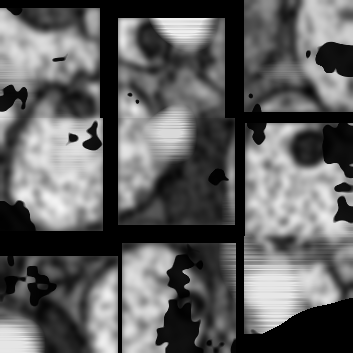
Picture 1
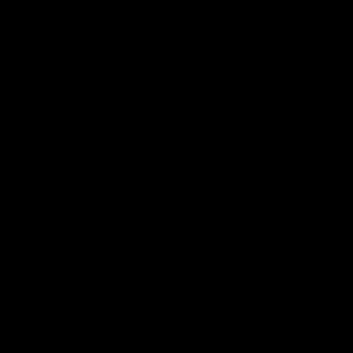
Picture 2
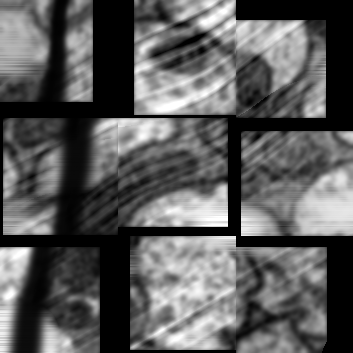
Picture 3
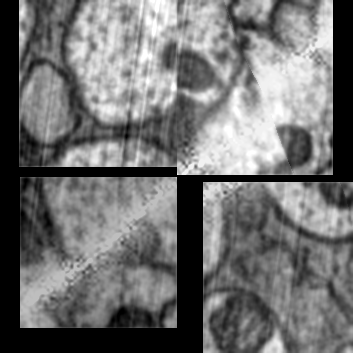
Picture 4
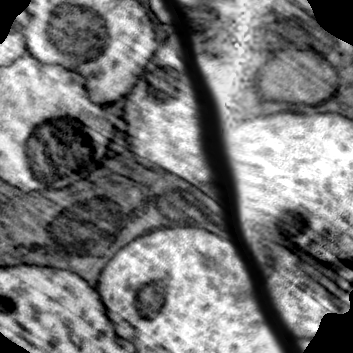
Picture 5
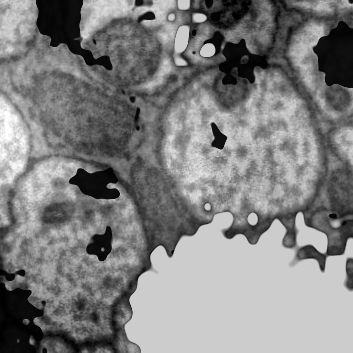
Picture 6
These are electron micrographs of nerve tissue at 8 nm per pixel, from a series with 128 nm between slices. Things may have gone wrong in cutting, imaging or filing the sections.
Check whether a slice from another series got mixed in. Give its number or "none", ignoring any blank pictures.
none

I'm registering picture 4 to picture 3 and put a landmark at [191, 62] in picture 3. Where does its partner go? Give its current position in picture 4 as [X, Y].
[150, 238]

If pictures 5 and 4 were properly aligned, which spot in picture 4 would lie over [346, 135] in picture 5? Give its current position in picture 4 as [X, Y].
[75, 37]

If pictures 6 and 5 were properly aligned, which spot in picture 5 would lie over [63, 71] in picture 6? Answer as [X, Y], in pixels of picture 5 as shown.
[39, 213]

